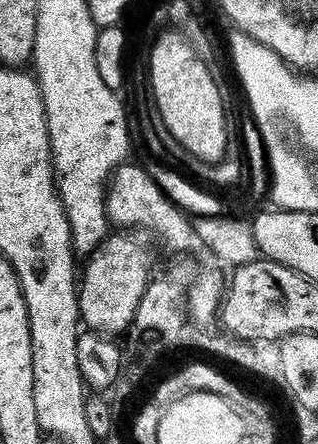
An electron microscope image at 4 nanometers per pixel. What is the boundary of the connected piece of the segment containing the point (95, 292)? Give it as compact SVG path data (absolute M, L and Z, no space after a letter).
M113 231L88 254L80 285L77 290L79 321L86 330L102 335L117 335L132 326L135 311L139 311L139 299L149 286L149 249L140 241L140 236L129 231Z

